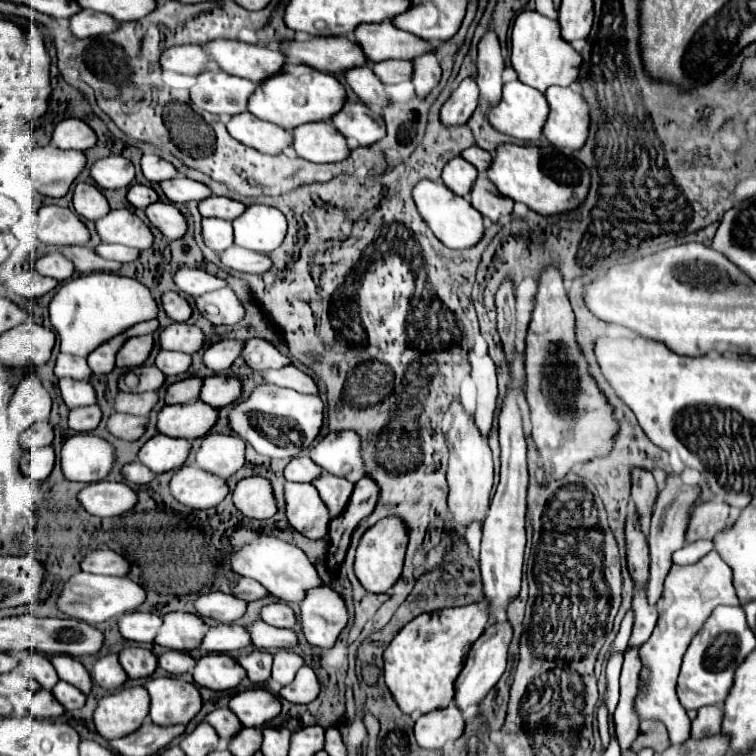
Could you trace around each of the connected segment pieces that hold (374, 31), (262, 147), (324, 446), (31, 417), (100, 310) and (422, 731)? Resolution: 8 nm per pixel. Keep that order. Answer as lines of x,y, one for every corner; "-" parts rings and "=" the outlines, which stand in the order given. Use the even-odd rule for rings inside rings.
390,22
360,24
354,30
354,42
362,48
368,62
382,62
390,58
412,60
430,50
428,42
394,28
=
250,112
232,116
226,130
244,146
252,146
264,154
280,154
290,146
290,132
276,124
264,122
=
328,432
310,450
310,458
334,476
342,476
350,482
358,482
364,476
360,438
354,432
=
36,374
26,376
20,386
16,388
10,406
8,406
8,420
14,432
24,432
32,424
49,420
52,399
36,378
=
96,272
62,284
50,302
48,312
50,324
60,338
60,352
88,356
94,348
134,326
136,322
156,318
158,306
150,290
138,280
110,272
=
454,702
444,710
422,714
414,724
416,744
424,750
442,750
450,740
460,738
464,732
464,718

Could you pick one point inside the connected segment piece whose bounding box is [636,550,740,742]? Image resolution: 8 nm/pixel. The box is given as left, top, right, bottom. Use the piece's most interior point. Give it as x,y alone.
691,592

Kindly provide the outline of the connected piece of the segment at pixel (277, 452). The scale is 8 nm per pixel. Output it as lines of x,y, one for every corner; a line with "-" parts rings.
258,384
252,392
238,402
230,404
228,424
234,434
248,442
258,454
268,458
290,460
298,456
316,438
324,418
324,404
318,396
300,394
290,388
274,384

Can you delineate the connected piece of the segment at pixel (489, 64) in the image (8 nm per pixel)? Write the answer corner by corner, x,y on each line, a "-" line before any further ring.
492,28
486,30
478,44
478,88
482,96
482,108
496,104
502,92
502,74
504,58
500,54
500,42

